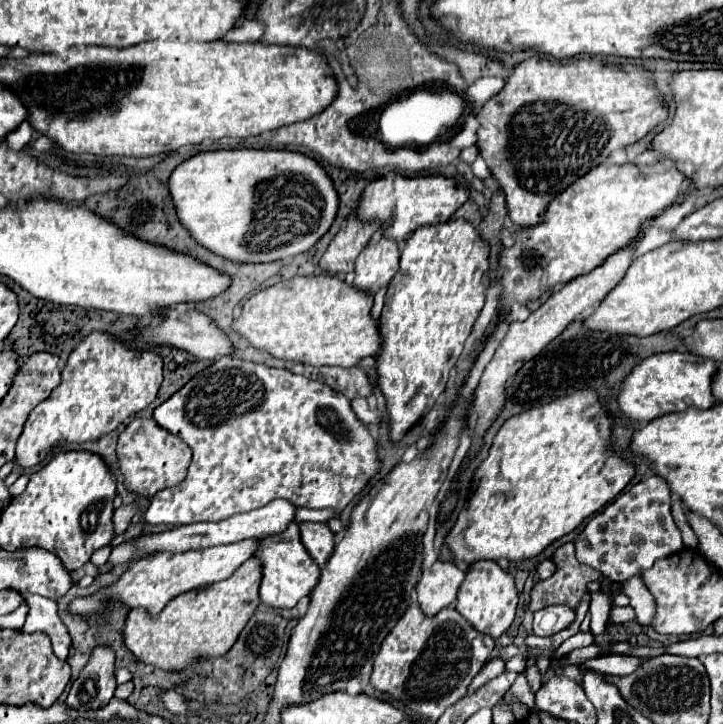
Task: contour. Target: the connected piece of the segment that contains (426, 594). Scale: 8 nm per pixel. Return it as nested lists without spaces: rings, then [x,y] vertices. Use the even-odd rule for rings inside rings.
[[[437,559],[427,567],[417,583],[417,601],[425,615],[435,615],[443,607],[449,607],[457,599],[457,589],[465,577],[453,561]]]

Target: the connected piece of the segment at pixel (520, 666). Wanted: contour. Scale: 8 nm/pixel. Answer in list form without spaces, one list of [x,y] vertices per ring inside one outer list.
[[[519,653],[519,655],[515,655],[515,657],[511,657],[509,661],[507,661],[507,669],[509,671],[515,671],[515,673],[523,673],[525,671],[525,659],[527,659],[527,653]]]

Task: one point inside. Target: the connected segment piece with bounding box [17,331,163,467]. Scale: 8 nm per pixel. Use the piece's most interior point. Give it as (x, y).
(104, 381)

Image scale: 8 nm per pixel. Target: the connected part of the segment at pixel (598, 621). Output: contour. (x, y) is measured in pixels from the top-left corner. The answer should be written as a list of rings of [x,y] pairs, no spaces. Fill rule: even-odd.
[[[599,591],[599,593],[591,593],[591,633],[593,635],[601,635],[605,631],[605,617],[611,611],[611,603],[613,603],[613,595],[609,591]]]

